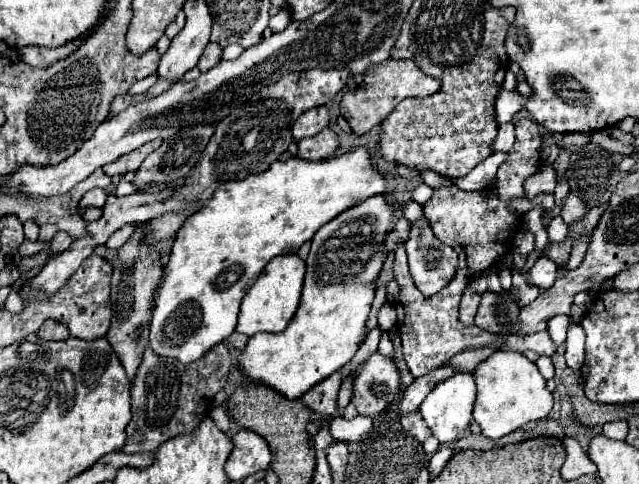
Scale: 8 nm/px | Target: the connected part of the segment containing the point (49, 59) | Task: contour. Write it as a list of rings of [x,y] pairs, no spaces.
[[[82,38],[82,40],[74,40],[74,42],[70,42],[70,44],[66,44],[66,46],[60,46],[60,48],[36,48],[36,46],[26,46],[26,48],[20,50],[20,58],[22,58],[22,62],[26,62],[26,64],[30,64],[30,66],[34,66],[34,68],[48,66],[48,64],[52,64],[52,62],[56,62],[56,60],[62,60],[62,58],[66,58],[68,54],[72,54],[82,42],[84,42],[84,38]]]

